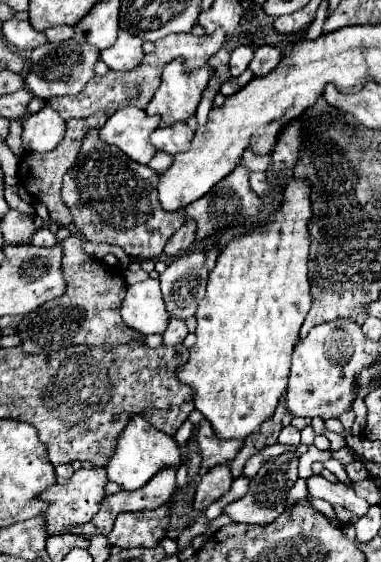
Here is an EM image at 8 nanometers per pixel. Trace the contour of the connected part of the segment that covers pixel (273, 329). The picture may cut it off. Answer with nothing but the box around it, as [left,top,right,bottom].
[177,177,311,439]

